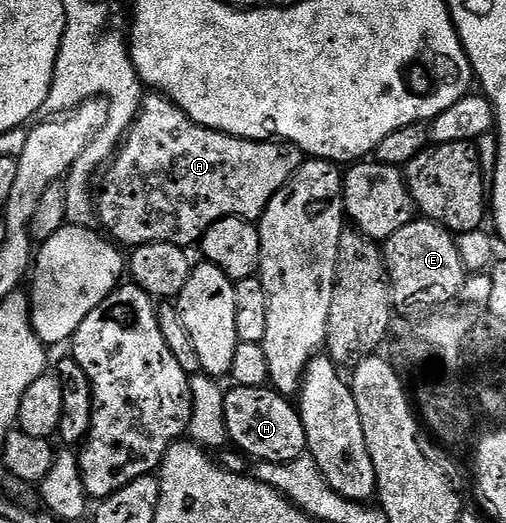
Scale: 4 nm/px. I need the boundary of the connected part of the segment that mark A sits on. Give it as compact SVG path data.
M147 93L139 106L135 124L127 130L127 138L119 144L115 158L102 176L103 184L102 179L98 184L97 219L103 222L102 230L124 248L172 243L187 249L190 243L198 244L217 221L234 218L258 220L269 201L273 201L275 194L293 178L303 162L305 152L296 143L239 139L224 131L202 127L166 95Z

